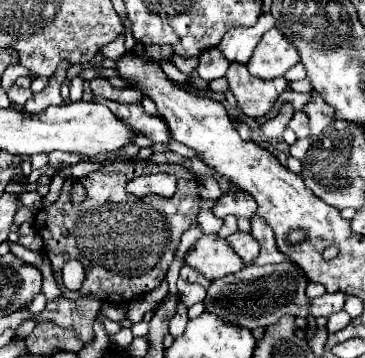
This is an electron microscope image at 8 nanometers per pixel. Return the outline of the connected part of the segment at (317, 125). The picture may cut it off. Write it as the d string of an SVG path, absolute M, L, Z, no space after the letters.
M312 92L312 100L304 106L304 114L310 118L310 134L318 136L328 124L334 122L334 108L328 106L322 96Z

